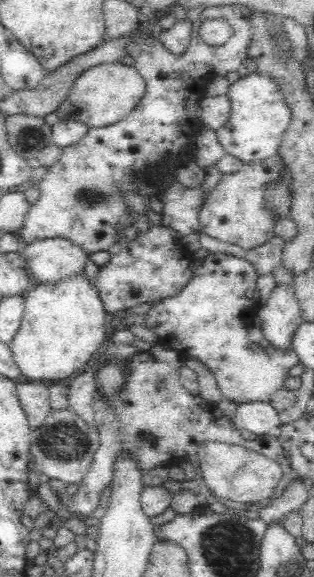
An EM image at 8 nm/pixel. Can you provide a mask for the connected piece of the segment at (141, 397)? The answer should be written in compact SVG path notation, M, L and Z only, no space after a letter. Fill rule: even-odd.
M135 352L122 364L123 381L111 392L102 392L102 389L96 388L91 396L95 423L101 432L100 447L95 451L89 472L82 478L79 488L72 496L73 507L79 514L91 515L99 506L101 492L114 479L117 461L131 459L141 472L161 466L170 468L179 461L187 461L196 466L197 444L203 440L237 444L277 462L282 476L270 498L278 499L285 489L296 485L294 470L283 454L283 446L275 433L245 439L235 430L232 417L225 416L217 405L205 401L199 393L191 394L185 390L180 382L178 369L157 360L150 352ZM143 434L154 436L154 441L151 443L144 439Z

